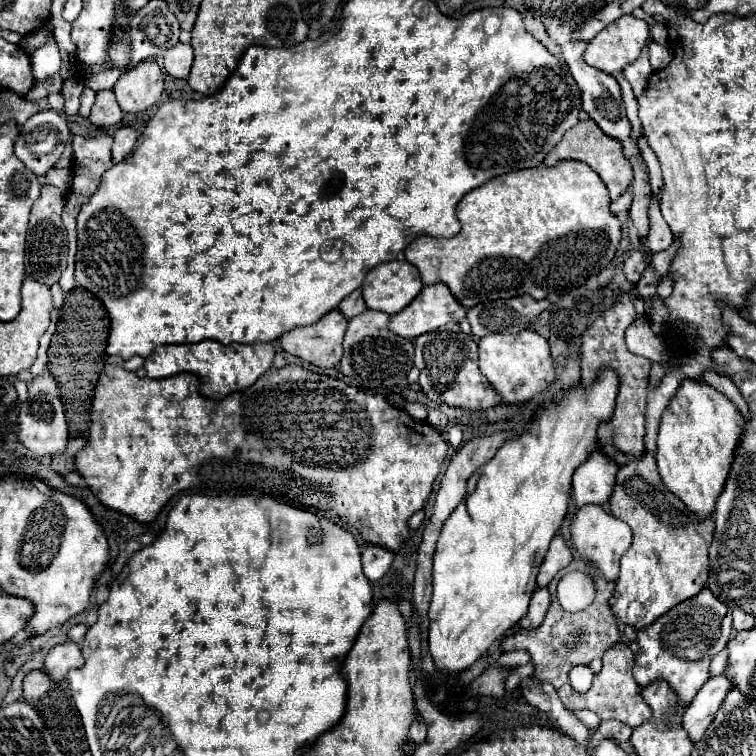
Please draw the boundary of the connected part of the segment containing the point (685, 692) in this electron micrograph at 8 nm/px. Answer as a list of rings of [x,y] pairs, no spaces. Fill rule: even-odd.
[[[704,587],[696,597],[682,601],[672,607],[668,613],[658,617],[652,625],[636,631],[638,653],[634,659],[634,681],[640,687],[650,685],[656,679],[664,679],[674,691],[678,705],[670,715],[668,727],[682,727],[680,719],[684,715],[684,707],[694,699],[698,689],[710,677],[710,661],[716,653],[720,653],[732,635],[732,613],[720,603],[708,587]]]

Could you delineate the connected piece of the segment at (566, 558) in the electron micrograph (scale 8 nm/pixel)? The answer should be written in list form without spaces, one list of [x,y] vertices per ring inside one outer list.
[[[556,535],[550,543],[550,549],[540,565],[540,571],[538,571],[538,587],[546,587],[554,575],[564,569],[568,563],[572,561],[572,553],[570,553],[570,547],[564,543],[564,539],[560,535]]]

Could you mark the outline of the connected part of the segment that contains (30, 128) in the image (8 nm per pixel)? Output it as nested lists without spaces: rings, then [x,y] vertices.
[[[40,111],[32,115],[16,139],[16,157],[24,161],[36,175],[56,167],[66,143],[70,139],[68,121],[56,111]]]

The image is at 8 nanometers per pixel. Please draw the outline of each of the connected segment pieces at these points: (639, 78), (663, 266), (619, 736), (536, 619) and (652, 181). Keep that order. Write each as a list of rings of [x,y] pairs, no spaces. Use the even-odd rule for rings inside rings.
[[[644,47],[642,55],[636,59],[636,63],[628,65],[628,67],[622,71],[624,77],[630,81],[630,85],[632,85],[636,97],[640,97],[640,95],[644,93],[644,89],[648,87],[648,77],[650,77],[650,73],[652,73],[652,67],[650,67],[650,63],[648,63],[648,51],[646,51],[646,49],[648,49],[648,47]]]
[[[676,239],[673,241],[673,244],[665,251],[653,254],[652,262],[654,269],[656,269],[656,275],[658,275],[658,281],[660,281],[660,283],[667,275],[672,259],[674,258],[679,248],[680,241]]]
[[[600,723],[600,727],[596,729],[596,733],[592,735],[590,747],[594,747],[602,739],[612,739],[616,743],[622,743],[622,741],[630,739],[630,733],[632,733],[632,729],[626,727],[624,723]]]
[[[536,589],[532,599],[530,599],[530,607],[528,607],[528,613],[526,617],[522,619],[522,627],[524,629],[532,629],[532,627],[538,627],[546,615],[546,609],[550,605],[550,595],[548,595],[548,589]]]
[[[642,133],[640,134],[640,137],[638,139],[637,146],[648,169],[649,184],[652,194],[659,202],[660,196],[658,195],[660,194],[660,191],[664,184],[660,164],[655,153],[649,147],[647,139]]]

